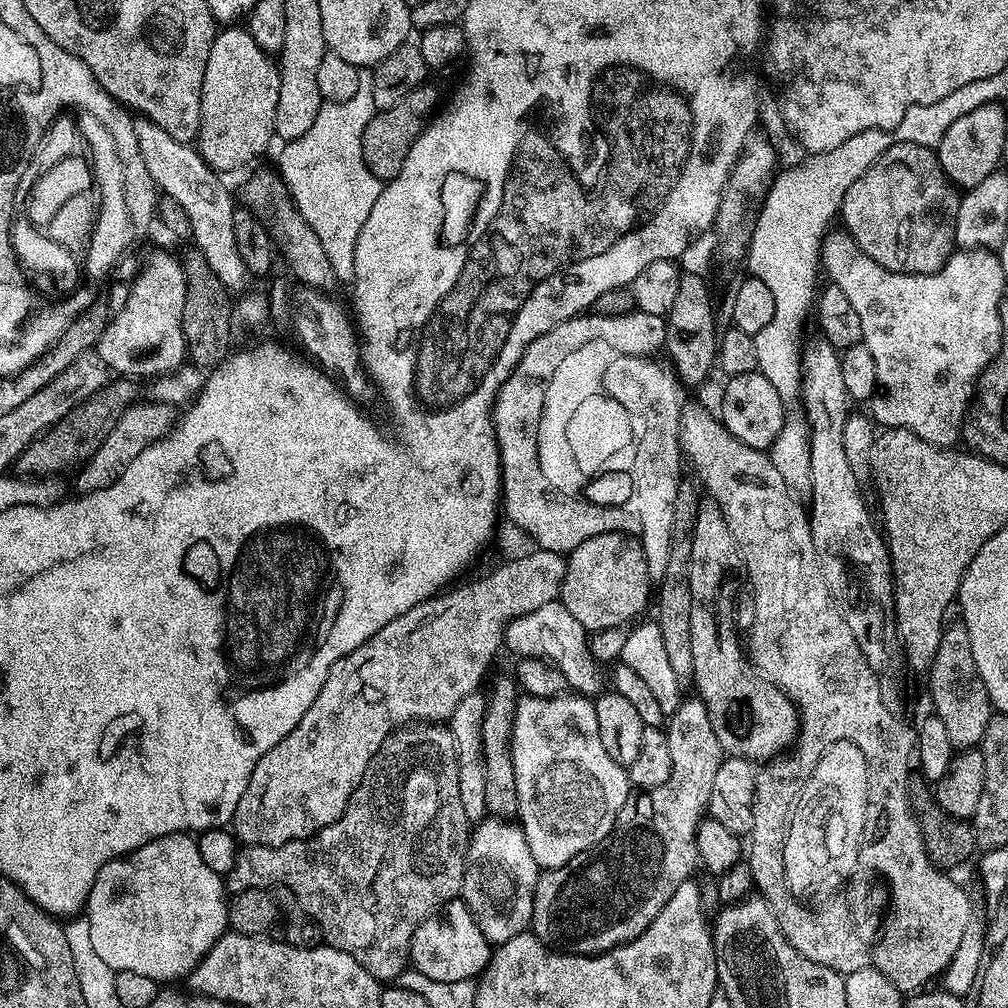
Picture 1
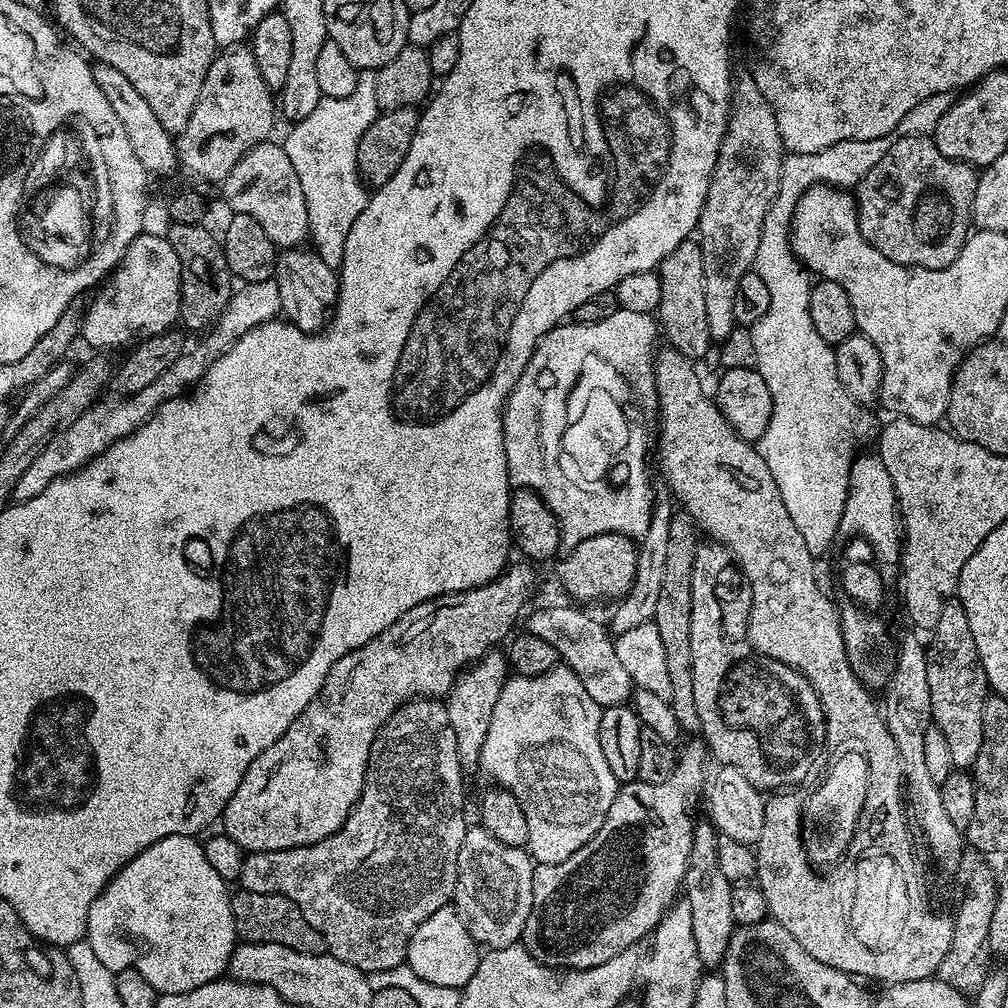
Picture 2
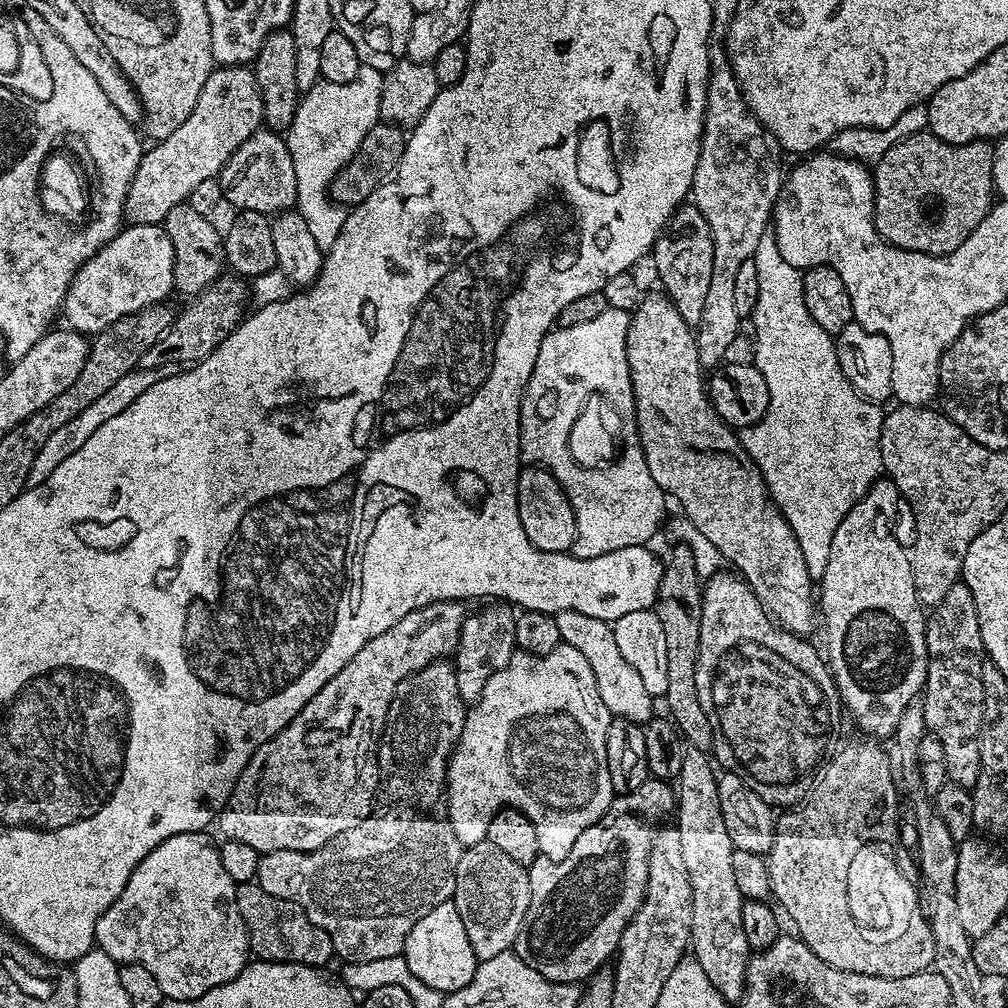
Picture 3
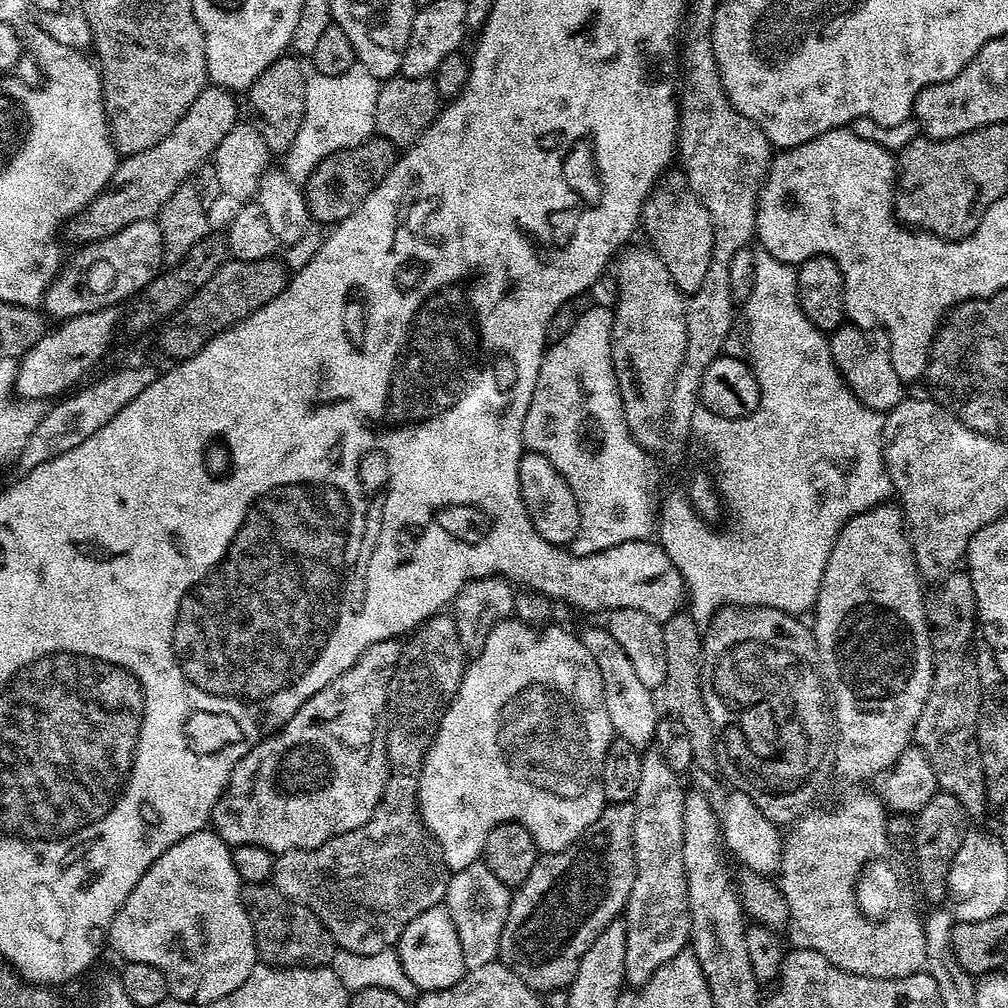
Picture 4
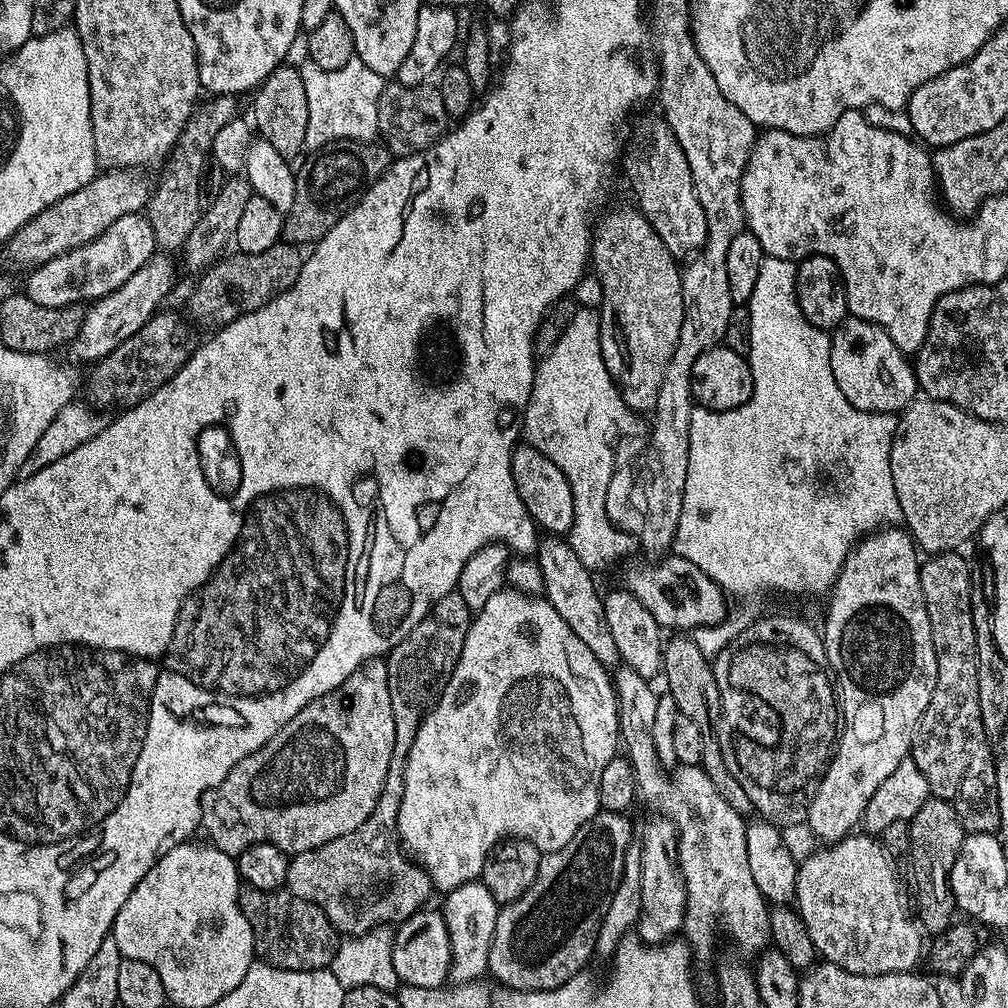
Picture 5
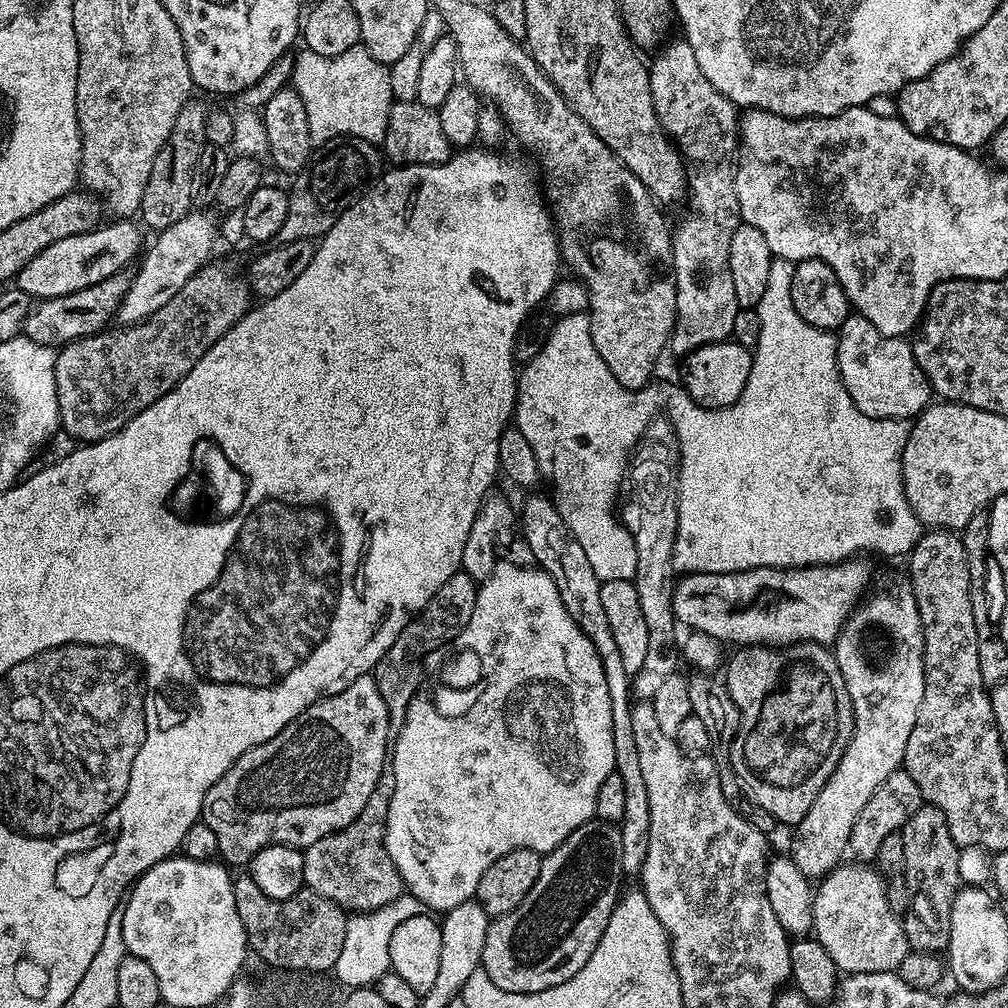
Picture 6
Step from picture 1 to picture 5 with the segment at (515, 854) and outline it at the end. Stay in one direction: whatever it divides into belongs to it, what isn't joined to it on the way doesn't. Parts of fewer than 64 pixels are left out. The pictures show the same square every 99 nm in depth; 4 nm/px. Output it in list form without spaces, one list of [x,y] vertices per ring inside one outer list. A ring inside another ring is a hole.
[[[479,879],[472,880],[447,893],[443,897],[444,921],[450,934],[450,970],[448,979],[453,985],[468,984],[472,980],[480,980],[488,972],[490,962],[490,942],[494,942],[494,926],[498,922],[501,905],[490,890]]]

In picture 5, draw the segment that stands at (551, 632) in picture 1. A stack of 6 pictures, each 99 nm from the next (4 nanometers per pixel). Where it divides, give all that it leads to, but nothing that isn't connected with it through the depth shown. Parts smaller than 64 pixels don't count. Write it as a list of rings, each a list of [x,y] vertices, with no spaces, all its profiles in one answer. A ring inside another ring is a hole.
[[[623,666],[617,667],[614,672],[614,687],[616,689],[616,709],[618,710],[618,726],[620,727],[620,742],[623,745],[628,760],[634,766],[635,780],[637,791],[644,800],[653,800],[656,803],[656,808],[661,817],[667,818],[672,821],[676,827],[676,862],[680,866],[680,873],[684,879],[684,889],[686,890],[686,910],[684,911],[684,927],[682,929],[683,939],[687,940],[692,948],[693,957],[697,961],[704,960],[712,952],[712,947],[716,944],[716,920],[720,920],[720,924],[724,927],[724,932],[741,948],[744,952],[754,952],[753,954],[760,954],[769,947],[772,935],[770,934],[770,918],[768,917],[770,905],[764,899],[763,894],[758,890],[758,886],[754,886],[754,878],[750,874],[750,862],[746,859],[746,820],[745,817],[739,816],[734,810],[734,806],[730,806],[730,802],[726,802],[726,798],[722,798],[720,791],[714,786],[714,782],[710,782],[708,775],[704,773],[703,767],[700,764],[681,764],[671,769],[672,774],[668,774],[667,769],[661,765],[660,759],[657,756],[657,751],[654,747],[653,730],[655,711],[657,710],[657,702],[659,695],[652,690],[653,685],[642,678],[640,675],[634,673],[634,670],[625,668]]]

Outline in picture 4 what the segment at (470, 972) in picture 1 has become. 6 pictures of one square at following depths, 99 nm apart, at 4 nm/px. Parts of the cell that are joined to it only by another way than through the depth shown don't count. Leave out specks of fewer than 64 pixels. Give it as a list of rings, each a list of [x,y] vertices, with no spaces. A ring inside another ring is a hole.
[[[443,904],[430,906],[430,910],[422,910],[422,914],[418,914],[418,918],[414,918],[414,922],[406,926],[406,930],[402,930],[394,951],[400,957],[402,970],[420,992],[446,990],[461,980],[466,971],[454,918],[450,918],[450,910]]]

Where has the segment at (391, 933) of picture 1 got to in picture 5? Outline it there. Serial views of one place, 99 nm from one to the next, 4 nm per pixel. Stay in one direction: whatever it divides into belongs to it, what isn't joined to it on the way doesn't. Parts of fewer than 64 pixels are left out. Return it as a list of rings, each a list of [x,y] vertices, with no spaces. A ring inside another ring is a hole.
[[[453,590],[448,592],[434,607],[428,611],[426,618],[398,642],[388,653],[388,685],[390,686],[390,706],[394,710],[394,754],[390,758],[390,770],[386,774],[386,782],[382,786],[382,794],[366,822],[358,826],[358,830],[350,830],[350,834],[342,834],[342,838],[334,838],[314,850],[295,853],[288,862],[287,891],[294,893],[306,902],[314,902],[330,918],[337,933],[345,937],[361,936],[375,928],[385,926],[399,926],[406,918],[415,912],[421,911],[429,903],[428,895],[433,895],[432,880],[419,863],[406,851],[400,842],[398,830],[398,814],[402,806],[404,793],[404,767],[406,758],[414,738],[420,729],[420,723],[426,713],[437,707],[440,695],[448,684],[448,679],[453,679],[456,663],[464,649],[468,631],[472,628],[474,613],[462,602],[460,593]]]

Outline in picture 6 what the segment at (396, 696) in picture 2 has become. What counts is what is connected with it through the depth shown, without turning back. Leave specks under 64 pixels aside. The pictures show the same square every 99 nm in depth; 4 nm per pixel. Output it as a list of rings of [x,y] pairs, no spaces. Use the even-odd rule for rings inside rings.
[[[375,675],[354,678],[346,690],[333,696],[321,696],[282,731],[274,734],[270,742],[246,750],[246,754],[242,754],[242,758],[238,758],[204,796],[203,827],[214,834],[216,852],[224,855],[223,859],[229,865],[247,865],[258,850],[271,844],[306,849],[318,842],[318,838],[326,838],[326,834],[350,826],[350,822],[366,810],[366,802],[370,802],[370,794],[374,794],[374,786],[378,786],[378,778],[389,760],[390,729],[382,690],[378,690]]]

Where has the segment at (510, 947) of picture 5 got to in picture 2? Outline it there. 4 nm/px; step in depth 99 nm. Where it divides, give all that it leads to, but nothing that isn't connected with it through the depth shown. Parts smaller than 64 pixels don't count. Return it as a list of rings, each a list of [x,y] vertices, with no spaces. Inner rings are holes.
[[[696,738],[693,744],[679,749],[676,765],[666,778],[666,782],[642,784],[628,782],[617,791],[614,802],[602,822],[602,826],[570,858],[557,864],[536,864],[534,878],[534,902],[526,926],[522,943],[539,964],[551,968],[589,968],[610,962],[622,950],[632,944],[639,944],[655,929],[664,913],[677,899],[688,869],[688,859],[692,849],[692,807],[700,787],[705,787],[704,756],[706,745]]]

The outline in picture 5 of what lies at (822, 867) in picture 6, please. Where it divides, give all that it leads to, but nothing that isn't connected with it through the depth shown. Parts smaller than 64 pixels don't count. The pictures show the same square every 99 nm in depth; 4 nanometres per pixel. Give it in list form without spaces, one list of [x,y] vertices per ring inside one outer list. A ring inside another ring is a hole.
[[[893,526],[868,533],[848,552],[827,597],[828,617],[822,635],[838,693],[842,727],[831,759],[815,785],[816,793],[813,791],[808,801],[806,828],[820,839],[821,845],[837,844],[857,831],[870,798],[874,798],[874,790],[890,778],[901,762],[909,759],[916,727],[926,706],[930,706],[938,682],[938,662],[930,634],[930,614],[926,614],[926,598],[922,598],[920,565],[918,548],[905,529]]]

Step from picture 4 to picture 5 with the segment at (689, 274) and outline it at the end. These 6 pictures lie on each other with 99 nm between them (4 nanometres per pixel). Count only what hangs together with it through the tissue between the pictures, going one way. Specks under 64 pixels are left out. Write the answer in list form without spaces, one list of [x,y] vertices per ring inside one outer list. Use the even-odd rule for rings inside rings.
[[[663,118],[646,121],[640,132],[640,141],[628,156],[628,172],[632,175],[632,188],[636,191],[635,207],[640,209],[641,217],[654,226],[658,238],[662,238],[672,256],[691,258],[704,247],[708,223],[706,210],[702,210],[702,202],[698,202],[698,194],[694,190],[690,162],[686,162],[686,153],[682,146],[678,146],[674,130],[670,130]]]

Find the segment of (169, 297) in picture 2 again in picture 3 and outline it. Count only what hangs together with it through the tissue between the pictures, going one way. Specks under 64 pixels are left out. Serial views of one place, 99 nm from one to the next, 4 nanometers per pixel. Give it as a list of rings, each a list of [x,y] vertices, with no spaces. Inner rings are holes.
[[[131,224],[123,227],[116,236],[107,243],[106,246],[102,247],[90,259],[86,261],[75,272],[74,278],[71,279],[71,284],[65,294],[65,297],[61,306],[61,313],[64,318],[66,318],[65,323],[69,326],[70,329],[76,332],[81,332],[87,336],[93,336],[102,330],[109,328],[114,322],[118,321],[122,317],[126,317],[131,313],[136,313],[140,309],[144,309],[148,305],[154,305],[158,303],[163,303],[167,298],[168,294],[172,294],[174,290],[173,286],[173,264],[176,261],[174,258],[174,248],[170,243],[169,235],[166,234],[163,225],[158,224]]]

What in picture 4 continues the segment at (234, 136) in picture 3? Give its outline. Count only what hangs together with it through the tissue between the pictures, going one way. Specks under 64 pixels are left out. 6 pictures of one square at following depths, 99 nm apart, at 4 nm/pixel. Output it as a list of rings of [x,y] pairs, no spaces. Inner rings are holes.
[[[205,86],[202,94],[194,98],[194,106],[150,150],[142,150],[133,156],[124,156],[117,163],[114,178],[77,215],[66,228],[66,236],[77,240],[77,245],[92,244],[96,240],[110,238],[134,222],[159,217],[162,206],[178,186],[185,183],[204,164],[213,159],[216,148],[238,123],[236,116],[237,97],[227,88]]]

